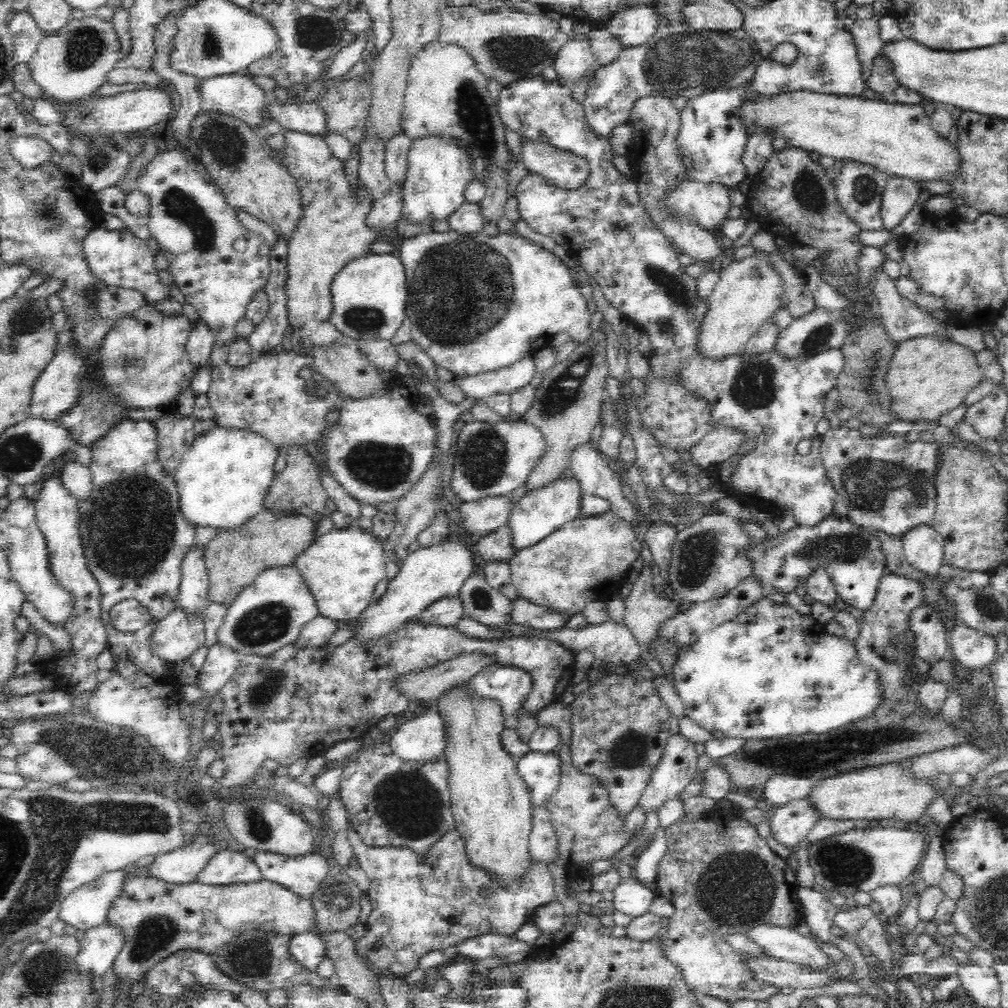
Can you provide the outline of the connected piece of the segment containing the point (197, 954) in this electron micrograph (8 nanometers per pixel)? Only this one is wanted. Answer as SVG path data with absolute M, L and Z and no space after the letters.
M182 949L166 956L149 969L145 984L148 987L148 992L158 992L161 1006L165 1006L165 1003L173 1003L174 1000L177 1000L177 994L182 988L190 988L190 985L197 985L197 988L204 989L226 989L234 993L236 998L242 989L246 989L246 986L224 977L214 967L214 962L208 952L200 951L200 949Z

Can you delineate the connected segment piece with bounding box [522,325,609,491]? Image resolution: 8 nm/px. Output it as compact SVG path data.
M592 327L588 340L578 344L569 358L556 363L544 374L544 381L536 388L534 405L526 412L522 421L536 426L545 436L548 449L542 462L530 472L525 483L527 491L540 488L552 480L563 477L569 466L570 451L580 443L590 442L592 431L600 422L601 406L607 397L605 386L609 367L605 360L607 352L606 328Z

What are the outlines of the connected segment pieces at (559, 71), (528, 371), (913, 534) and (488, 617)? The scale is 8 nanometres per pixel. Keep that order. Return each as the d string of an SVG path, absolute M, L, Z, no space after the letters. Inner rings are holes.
M587 36L569 38L558 50L553 68L557 80L564 85L572 85L590 70L595 61Z
M528 357L520 358L518 362L500 370L464 379L454 377L454 380L457 382L457 386L460 386L465 391L467 397L485 399L494 394L508 394L511 396L514 392L529 386L534 376L536 376L536 360L533 357Z
M914 525L901 536L901 539L902 550L910 565L929 575L937 575L942 564L944 543L933 525Z
M472 575L461 586L459 597L464 607L464 617L486 627L506 626L513 622L512 602L499 590L492 588L484 575Z

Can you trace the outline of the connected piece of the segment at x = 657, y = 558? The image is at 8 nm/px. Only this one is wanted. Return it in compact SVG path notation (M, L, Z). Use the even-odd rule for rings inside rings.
M653 522L645 533L644 543L647 543L654 562L660 568L660 578L668 584L668 568L670 568L671 548L675 541L677 530L671 522Z

